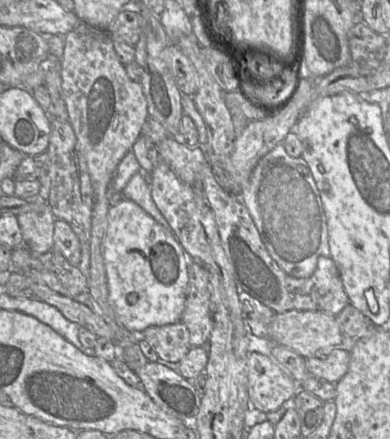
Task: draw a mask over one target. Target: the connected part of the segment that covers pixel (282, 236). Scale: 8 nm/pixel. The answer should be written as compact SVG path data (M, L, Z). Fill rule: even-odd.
M282 143L265 154L240 193L272 259L288 275L308 278L320 256L330 257L327 217L319 189L306 161L291 157Z

